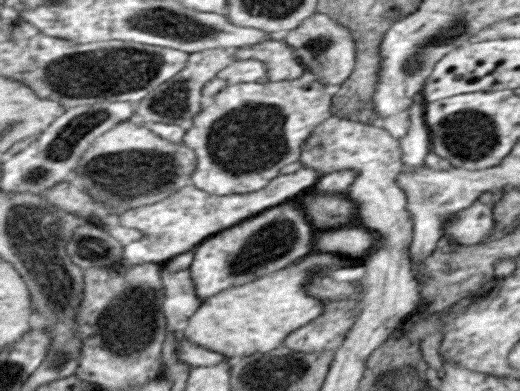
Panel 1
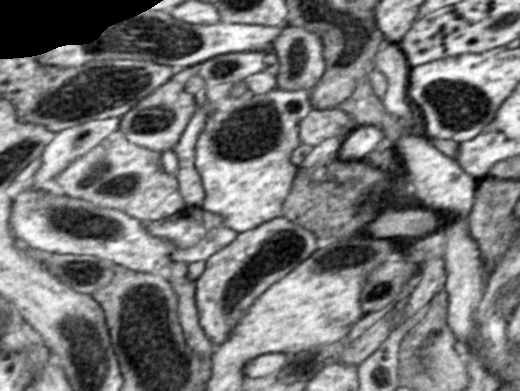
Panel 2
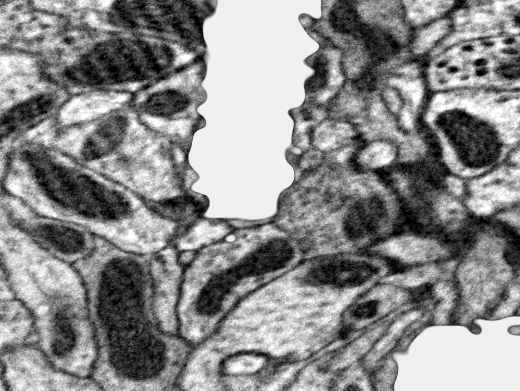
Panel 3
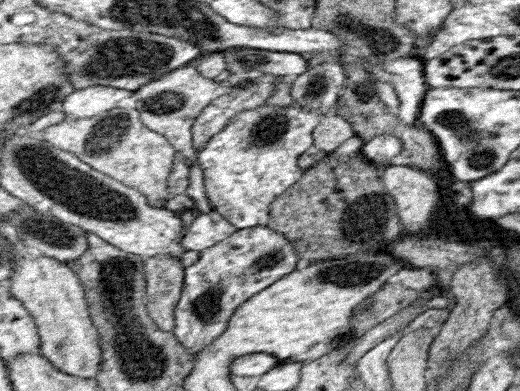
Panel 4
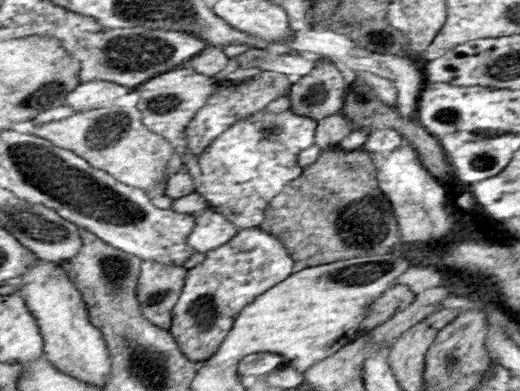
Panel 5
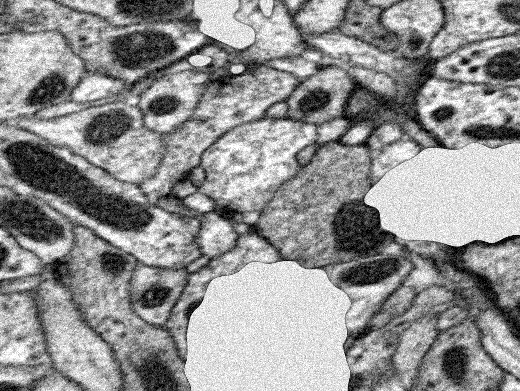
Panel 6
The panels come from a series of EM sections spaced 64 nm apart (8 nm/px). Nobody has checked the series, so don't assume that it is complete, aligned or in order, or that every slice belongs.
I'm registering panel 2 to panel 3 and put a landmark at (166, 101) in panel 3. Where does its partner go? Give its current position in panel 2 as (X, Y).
(151, 118)

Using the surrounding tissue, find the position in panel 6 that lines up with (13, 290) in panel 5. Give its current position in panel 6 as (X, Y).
(13, 290)

